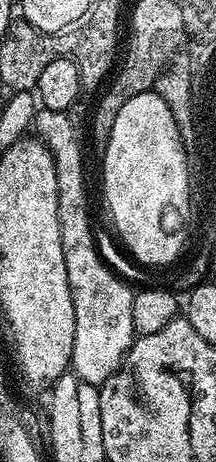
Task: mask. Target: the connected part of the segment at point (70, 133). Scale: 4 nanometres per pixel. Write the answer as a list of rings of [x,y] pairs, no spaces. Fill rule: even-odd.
[[[40,107],[35,114],[33,132],[50,150],[57,172],[57,214],[61,226],[61,250],[65,250],[65,274],[69,278],[69,290],[73,298],[73,314],[75,315],[75,341],[73,342],[70,371],[85,382],[101,386],[114,372],[119,371],[123,359],[127,357],[131,345],[137,339],[137,333],[133,326],[135,292],[125,281],[118,280],[111,273],[110,266],[103,261],[102,254],[95,249],[95,236],[91,233],[91,212],[87,209],[87,180],[83,177],[83,166],[85,166],[83,144],[81,143],[81,134],[79,138],[79,132],[69,117],[67,112]]]

